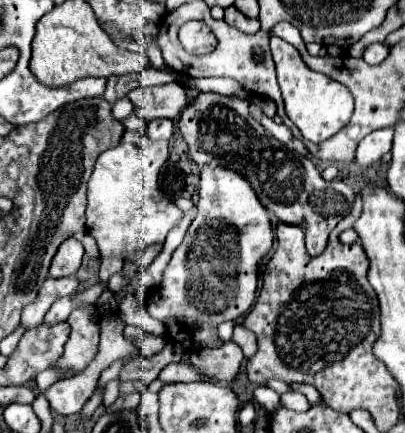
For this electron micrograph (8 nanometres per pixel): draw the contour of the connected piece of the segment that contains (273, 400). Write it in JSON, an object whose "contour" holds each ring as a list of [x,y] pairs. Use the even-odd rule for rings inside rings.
{"contour":[[[258,386],[253,392],[253,399],[262,404],[268,412],[276,412],[282,408],[282,402],[280,402],[280,394],[266,388],[266,386]]]}

